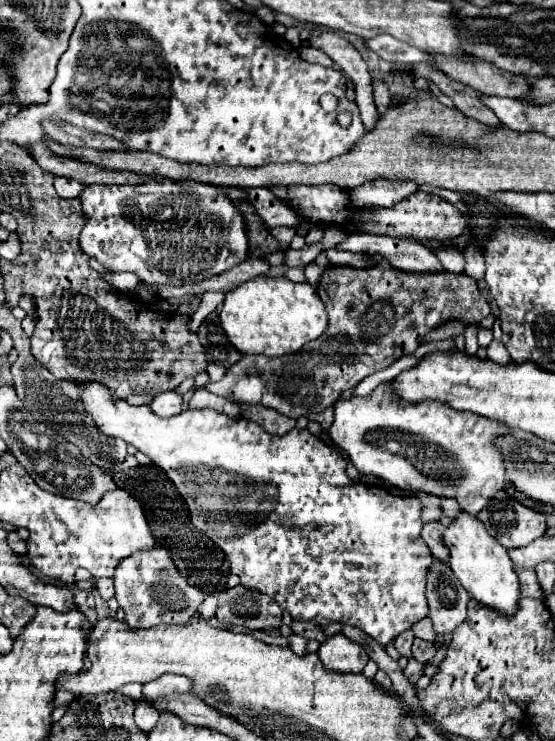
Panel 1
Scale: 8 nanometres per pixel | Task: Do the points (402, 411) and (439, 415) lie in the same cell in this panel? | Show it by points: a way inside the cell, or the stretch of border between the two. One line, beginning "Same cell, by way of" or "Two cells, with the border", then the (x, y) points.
Same cell, by way of (428, 420)

